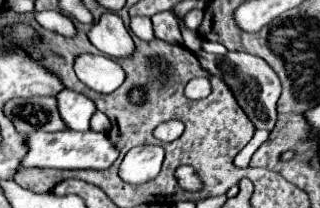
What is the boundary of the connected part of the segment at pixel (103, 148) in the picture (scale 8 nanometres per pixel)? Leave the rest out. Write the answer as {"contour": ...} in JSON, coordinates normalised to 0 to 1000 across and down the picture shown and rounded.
{"contour":[[[106,630],[81,659],[81,745],[69,755],[69,803],[163,803],[163,813],[297,813],[325,817],[344,803],[369,760],[372,731],[356,716],[331,659],[331,639],[294,630]]]}

